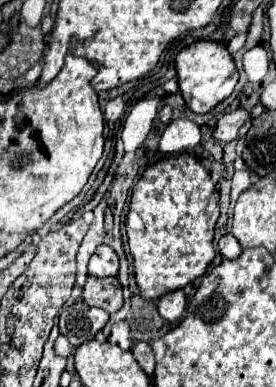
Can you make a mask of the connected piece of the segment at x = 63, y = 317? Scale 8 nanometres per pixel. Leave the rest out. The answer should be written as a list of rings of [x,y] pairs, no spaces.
[[[74,302],[60,314],[60,334],[64,334],[74,348],[90,342],[108,322],[108,314],[86,302]]]

